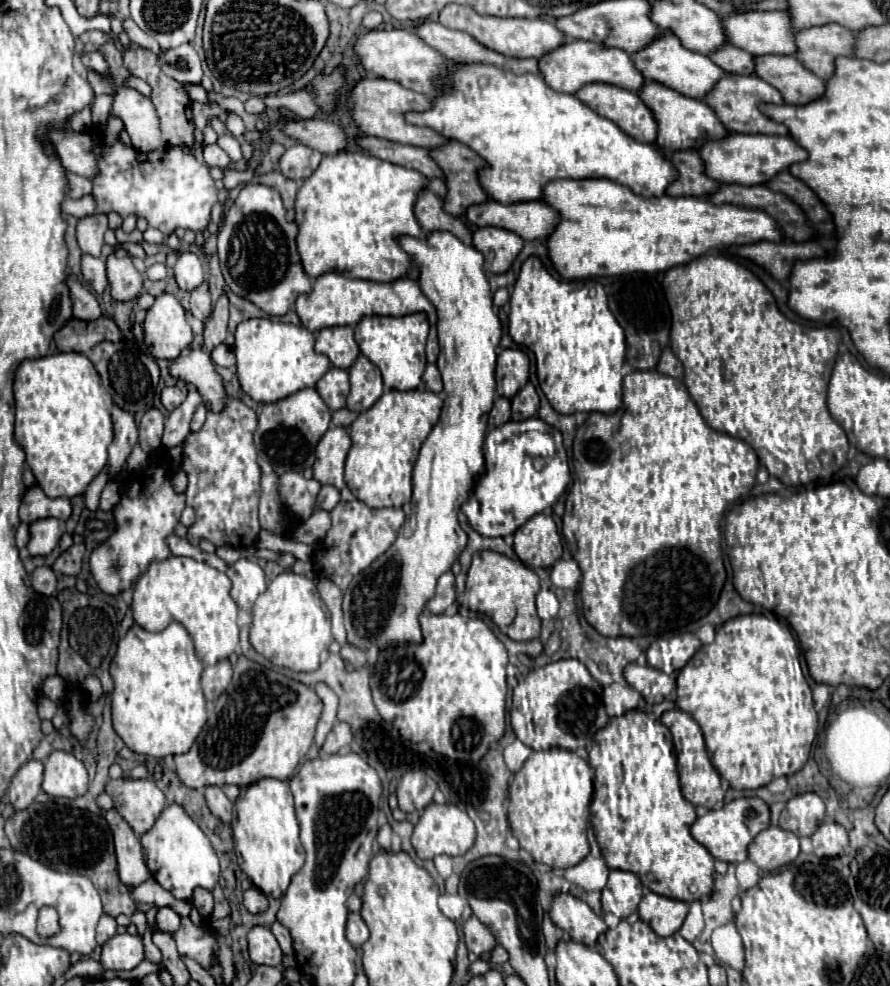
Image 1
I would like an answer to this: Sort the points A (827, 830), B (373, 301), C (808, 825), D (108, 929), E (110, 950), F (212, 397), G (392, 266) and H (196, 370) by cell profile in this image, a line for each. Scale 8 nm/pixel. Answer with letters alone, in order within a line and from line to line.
A
B
C
D
E
F H
G

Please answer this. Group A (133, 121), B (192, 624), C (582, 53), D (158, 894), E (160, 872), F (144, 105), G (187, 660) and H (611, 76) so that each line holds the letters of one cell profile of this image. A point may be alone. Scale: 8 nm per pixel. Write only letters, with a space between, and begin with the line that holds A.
A F
B
C H
D
E
G

